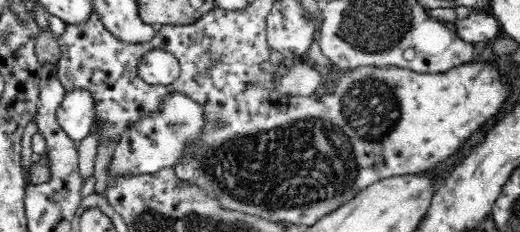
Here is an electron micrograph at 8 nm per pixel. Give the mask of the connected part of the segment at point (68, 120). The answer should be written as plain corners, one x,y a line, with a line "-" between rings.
87,90
66,91
56,113
63,131
72,141
78,142
90,133
95,123
95,99

